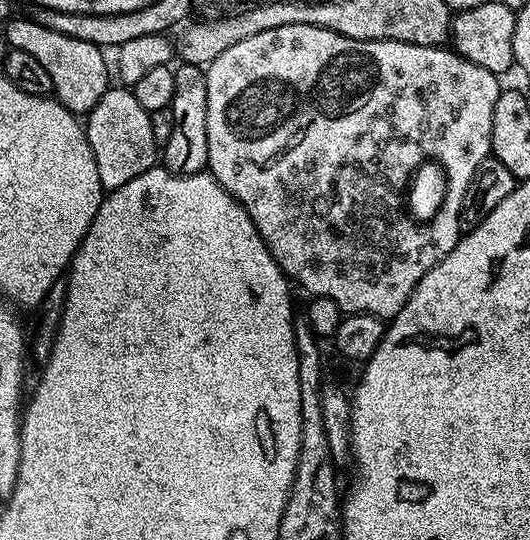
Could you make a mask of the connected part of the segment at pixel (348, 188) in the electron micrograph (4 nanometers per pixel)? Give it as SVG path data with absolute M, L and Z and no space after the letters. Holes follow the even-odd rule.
M286 25L273 27L273 31L261 31L261 35L253 35L250 39L241 39L241 43L233 43L233 47L225 47L217 59L206 66L207 114L205 127L209 139L209 155L207 169L224 191L231 193L243 205L252 217L261 239L267 245L273 259L294 284L308 289L311 297L333 299L337 307L341 307L344 315L348 313L368 313L374 317L390 319L399 314L401 307L413 295L417 283L432 267L459 242L461 236L461 207L465 199L465 191L469 187L469 179L473 179L473 171L486 157L492 156L491 132L493 131L493 106L501 92L500 78L496 74L485 71L485 67L477 67L477 63L469 63L460 53L451 47L437 45L414 45L404 41L362 41L349 39L345 35L337 35L337 31L329 31L316 25ZM426 161L435 161L443 168L447 177L445 199L428 221L417 223L405 208L407 186L411 176Z

